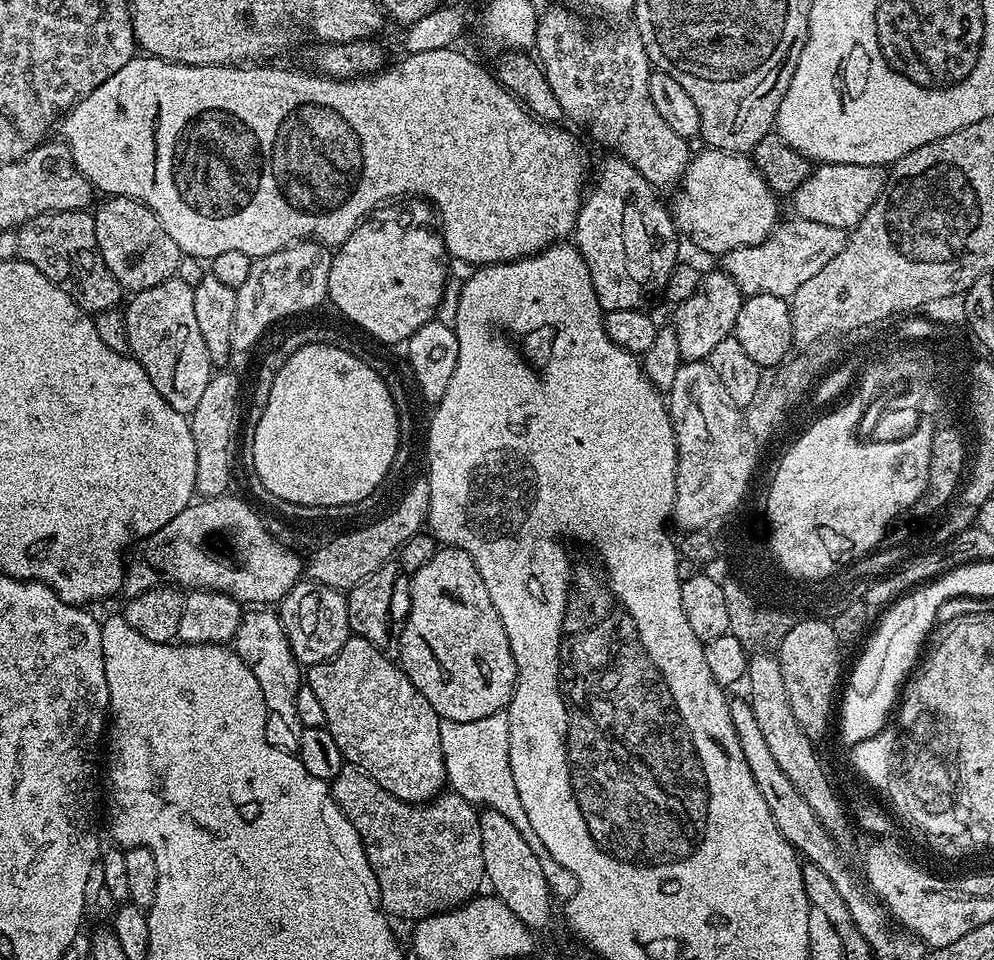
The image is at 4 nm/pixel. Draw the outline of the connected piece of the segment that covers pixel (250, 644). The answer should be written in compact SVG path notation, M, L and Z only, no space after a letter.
M248 610L240 617L240 625L234 637L234 650L250 666L254 678L258 678L258 686L262 686L264 705L273 717L276 716L286 727L295 729L296 699L302 687L302 668L297 663L295 654L291 652L287 636L280 624L279 615L272 610Z

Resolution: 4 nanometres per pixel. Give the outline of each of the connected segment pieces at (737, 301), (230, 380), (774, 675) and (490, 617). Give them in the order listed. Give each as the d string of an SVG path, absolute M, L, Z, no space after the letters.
M716 270L703 277L702 290L695 292L686 302L675 305L674 327L678 334L680 359L707 361L708 356L722 342L722 338L733 335L738 322L738 310L742 310L746 297L740 287L722 270Z
M220 370L213 375L212 381L206 386L206 390L202 394L202 399L198 402L198 406L194 406L194 410L190 413L190 423L192 425L192 433L194 434L194 446L196 447L196 491L204 498L223 496L229 491L228 483L232 480L232 467L236 464L236 431L240 428L240 380L234 373L228 371Z
M749 655L747 699L754 710L754 718L758 718L758 726L762 729L762 735L766 738L766 743L772 752L774 762L778 762L778 770L786 770L786 778L794 782L798 794L810 804L810 810L818 818L821 827L833 838L840 838L850 832L850 826L846 822L846 814L849 809L846 804L836 797L836 792L832 789L832 784L828 781L828 776L824 773L824 764L820 761L820 756L816 753L813 737L807 736L798 726L798 718L794 718L794 710L790 710L790 698L786 695L786 681L781 679L781 668L776 668L778 662L773 659L768 660L760 655L758 660Z
M447 546L437 547L436 552L425 564L412 575L412 589L410 590L410 610L404 623L404 629L400 631L398 645L398 663L410 678L410 682L434 706L434 710L440 715L441 720L453 720L454 722L478 722L478 718L490 718L490 714L504 712L512 701L512 695L516 689L516 663L514 654L510 650L510 638L506 638L506 630L502 626L502 618L498 618L498 610L494 610L494 602L490 602L490 590L486 590L486 582L482 582L482 574L478 574L478 566L461 548Z

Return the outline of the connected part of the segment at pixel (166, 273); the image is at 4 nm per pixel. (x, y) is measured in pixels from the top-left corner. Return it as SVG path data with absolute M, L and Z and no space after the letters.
M114 196L103 202L94 212L98 250L121 289L128 291L129 288L129 293L135 294L173 279L182 253L174 238L166 234L160 219L145 204L125 196Z

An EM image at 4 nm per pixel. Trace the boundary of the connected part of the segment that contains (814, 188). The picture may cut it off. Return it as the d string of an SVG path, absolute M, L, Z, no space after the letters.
M820 164L811 169L806 182L802 182L802 186L792 193L790 203L796 207L795 215L799 219L851 230L866 210L874 206L884 188L885 179L885 169L878 164Z

